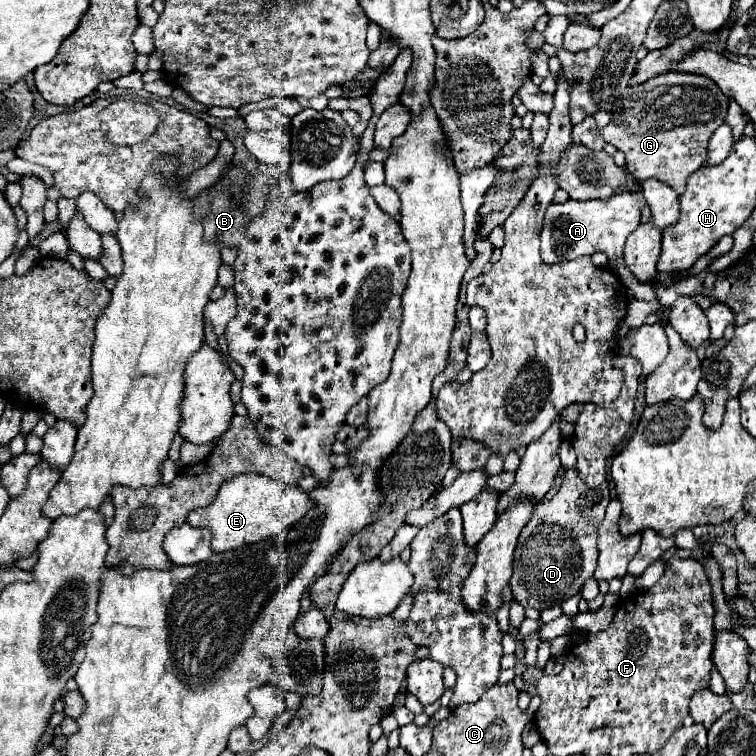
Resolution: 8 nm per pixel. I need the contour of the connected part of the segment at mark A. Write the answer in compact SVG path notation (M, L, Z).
M626 172L626 186L608 200L586 200L586 202L568 200L564 204L550 204L544 216L544 228L542 228L542 238L540 238L542 240L542 260L546 264L554 264L554 262L576 260L580 256L592 256L594 252L604 252L608 256L610 266L620 276L620 280L626 284L626 288L632 290L636 300L646 300L662 308L658 302L658 296L654 294L652 284L644 284L636 280L636 276L632 276L632 272L624 264L624 242L630 236L630 232L638 228L640 210L644 206L642 192L636 192L636 194L628 192L628 186L632 182L636 180L632 178L630 172Z

